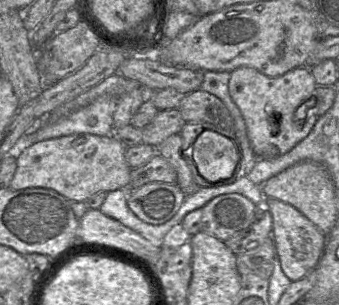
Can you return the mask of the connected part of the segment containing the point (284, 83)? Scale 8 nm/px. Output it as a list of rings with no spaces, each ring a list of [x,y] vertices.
[[[250,67],[231,72],[229,94],[242,114],[251,148],[258,160],[280,157],[308,136],[319,118],[317,108],[306,106],[303,120],[297,111],[302,103],[314,96],[317,86],[309,67],[298,67],[277,77],[268,77]]]

